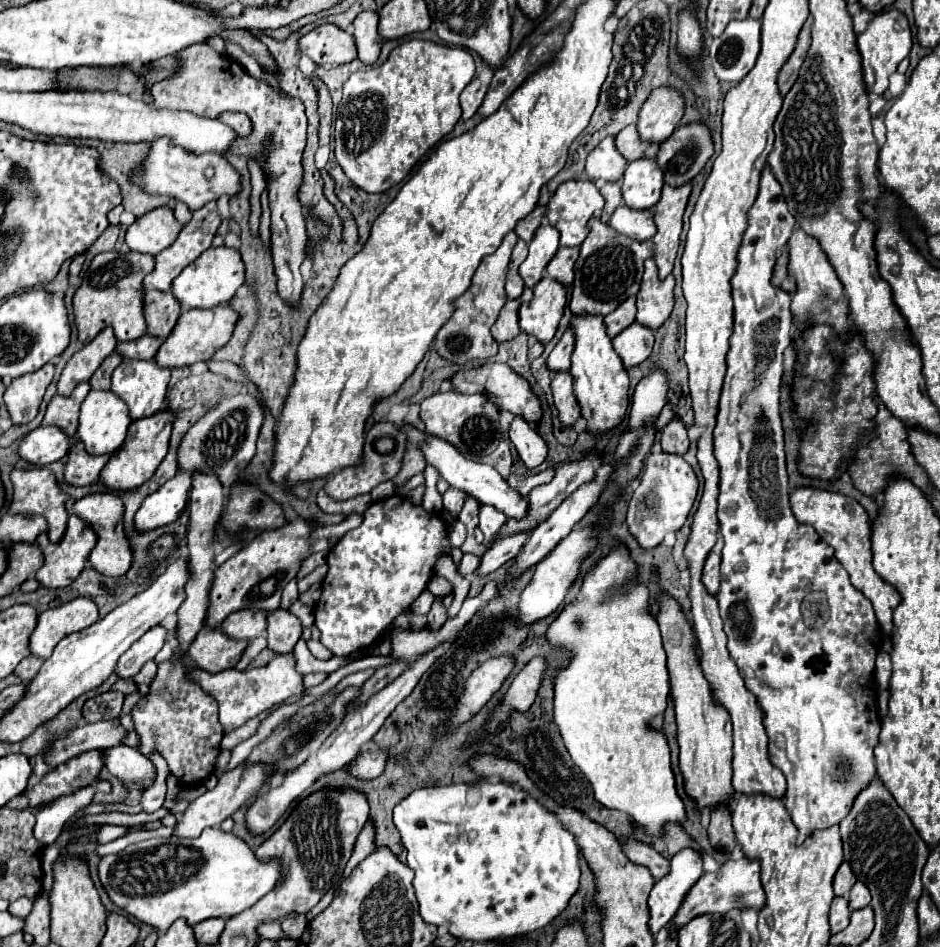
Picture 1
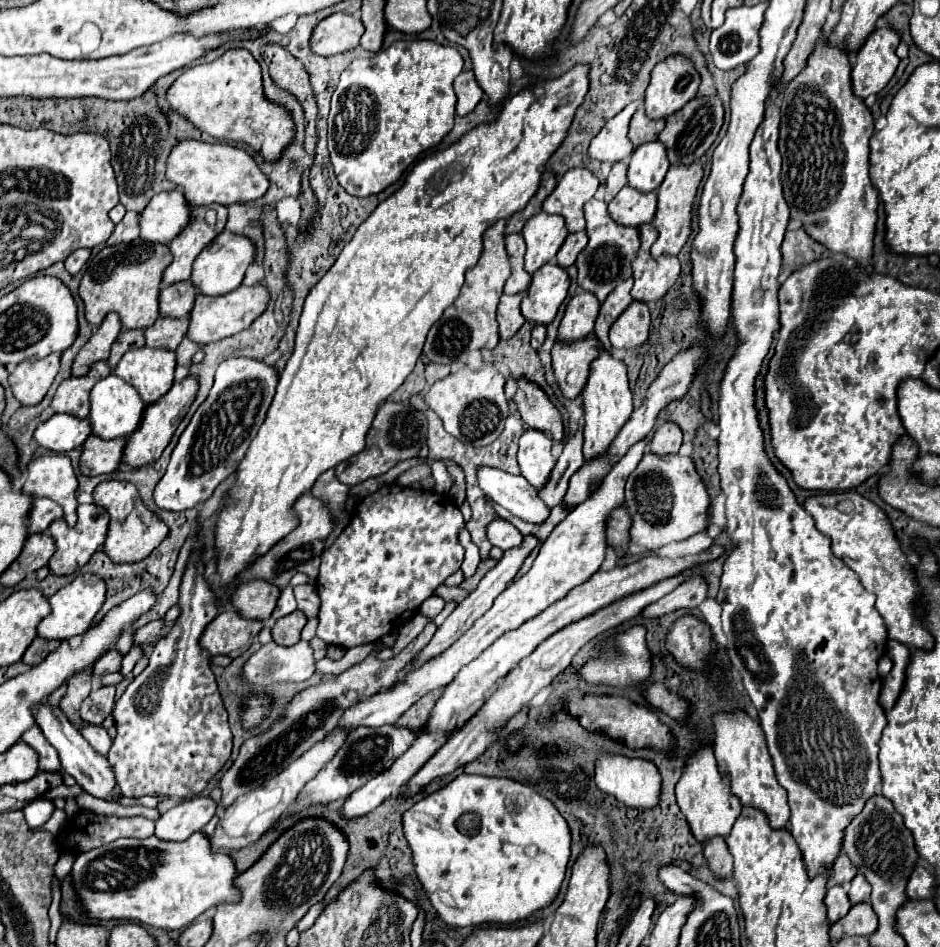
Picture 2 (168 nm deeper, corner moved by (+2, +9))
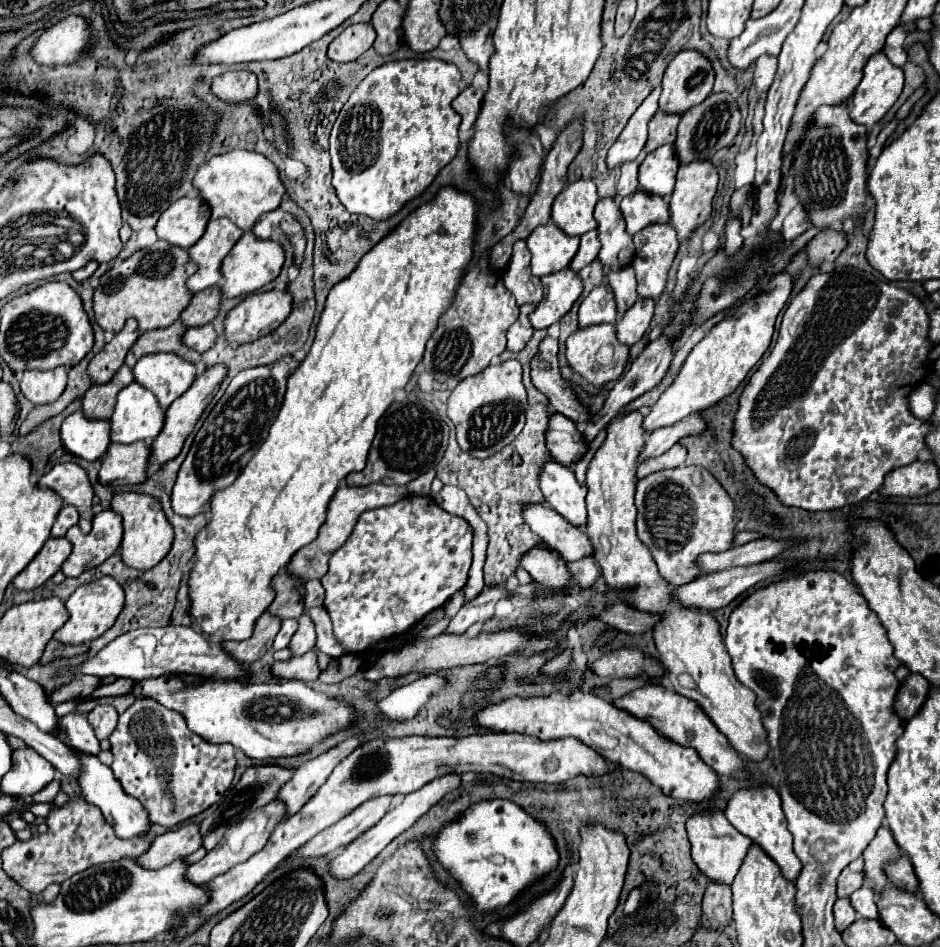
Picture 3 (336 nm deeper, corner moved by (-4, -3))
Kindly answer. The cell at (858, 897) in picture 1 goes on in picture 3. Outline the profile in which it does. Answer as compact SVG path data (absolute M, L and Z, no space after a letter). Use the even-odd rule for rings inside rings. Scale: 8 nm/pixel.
M860 888L858 892L850 894L850 902L860 918L878 918L878 908L874 900L874 892L870 888Z

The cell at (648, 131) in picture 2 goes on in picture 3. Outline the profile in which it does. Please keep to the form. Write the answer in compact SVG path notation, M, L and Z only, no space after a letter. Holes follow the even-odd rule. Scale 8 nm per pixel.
M658 110L652 116L652 120L648 122L648 142L644 146L644 152L652 152L658 146L672 144L676 140L678 120L680 120L680 116L676 116L676 114L664 114L664 112Z

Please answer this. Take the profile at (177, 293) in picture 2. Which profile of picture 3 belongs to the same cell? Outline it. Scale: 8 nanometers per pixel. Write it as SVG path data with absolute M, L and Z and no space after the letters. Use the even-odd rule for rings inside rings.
M210 286L192 296L190 304L182 310L180 320L182 320L182 324L186 324L186 328L204 326L214 320L216 312L218 312L218 304L220 304L220 290L218 290L218 286Z

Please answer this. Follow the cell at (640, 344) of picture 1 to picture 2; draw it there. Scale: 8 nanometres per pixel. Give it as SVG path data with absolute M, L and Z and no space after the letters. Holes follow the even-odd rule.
M632 302L612 324L610 342L614 348L636 348L646 342L650 328L650 310L644 302Z

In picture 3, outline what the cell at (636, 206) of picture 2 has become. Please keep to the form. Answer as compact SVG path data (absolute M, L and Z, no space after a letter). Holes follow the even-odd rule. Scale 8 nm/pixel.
M634 192L620 202L622 216L626 220L626 232L636 234L648 224L662 224L668 222L668 202L660 196L646 194L646 192Z

